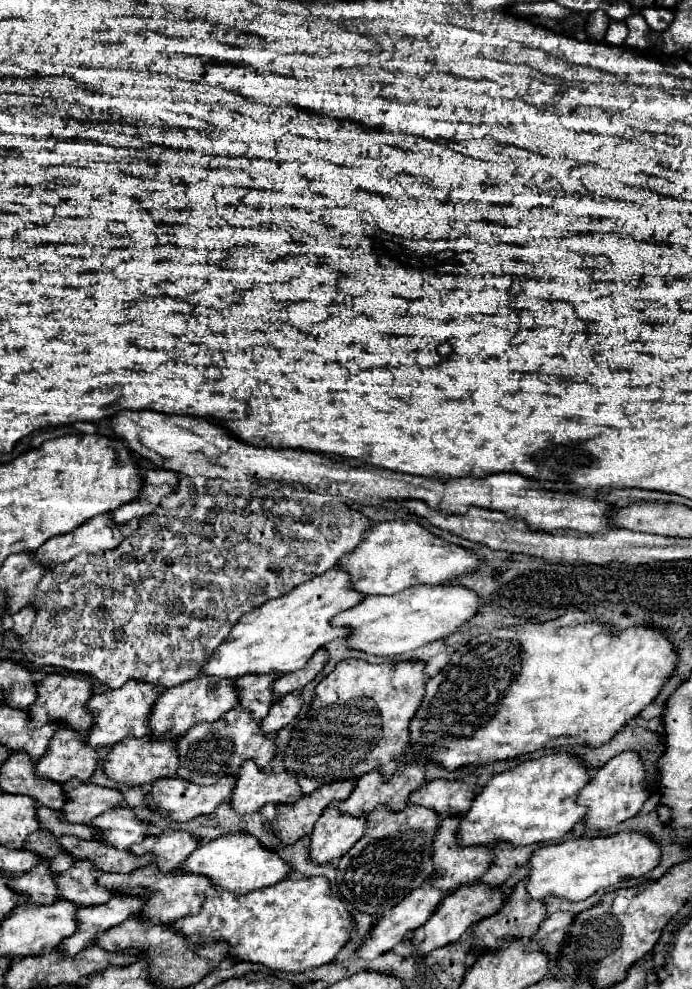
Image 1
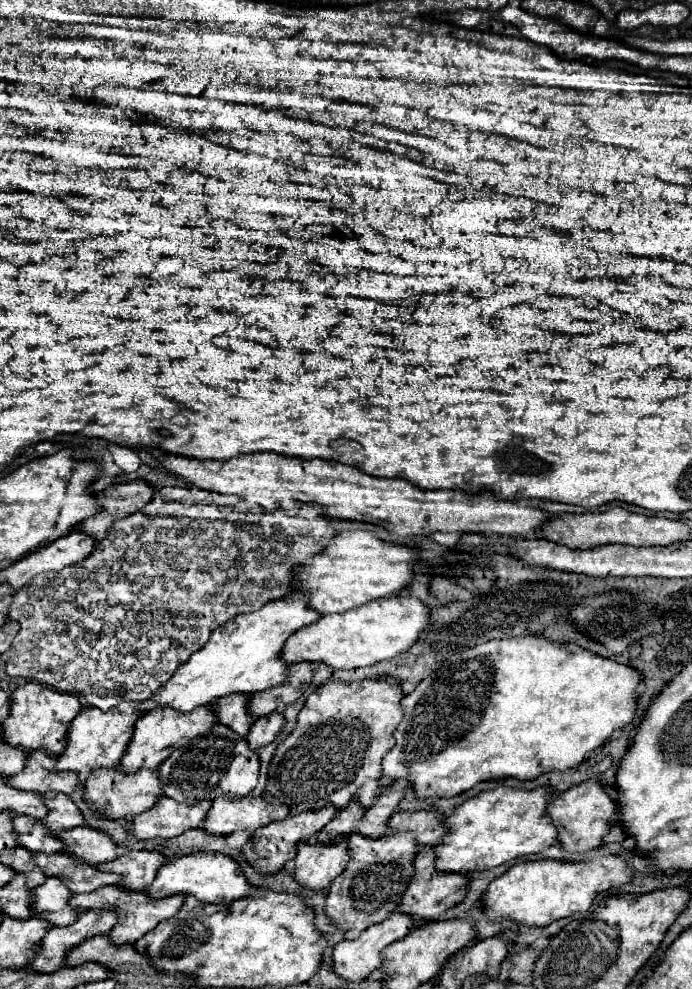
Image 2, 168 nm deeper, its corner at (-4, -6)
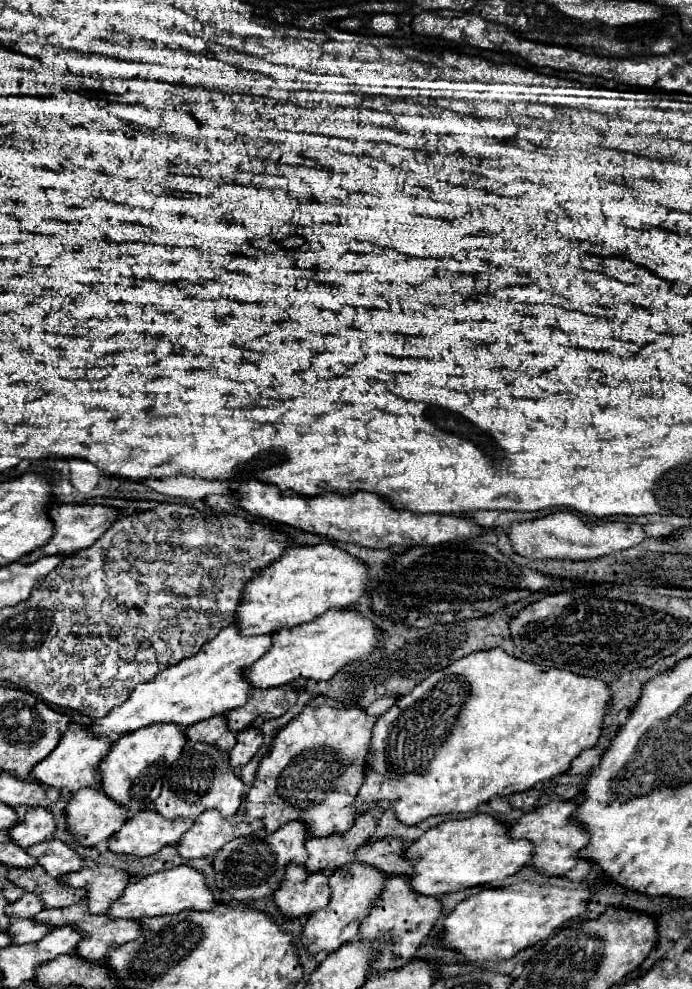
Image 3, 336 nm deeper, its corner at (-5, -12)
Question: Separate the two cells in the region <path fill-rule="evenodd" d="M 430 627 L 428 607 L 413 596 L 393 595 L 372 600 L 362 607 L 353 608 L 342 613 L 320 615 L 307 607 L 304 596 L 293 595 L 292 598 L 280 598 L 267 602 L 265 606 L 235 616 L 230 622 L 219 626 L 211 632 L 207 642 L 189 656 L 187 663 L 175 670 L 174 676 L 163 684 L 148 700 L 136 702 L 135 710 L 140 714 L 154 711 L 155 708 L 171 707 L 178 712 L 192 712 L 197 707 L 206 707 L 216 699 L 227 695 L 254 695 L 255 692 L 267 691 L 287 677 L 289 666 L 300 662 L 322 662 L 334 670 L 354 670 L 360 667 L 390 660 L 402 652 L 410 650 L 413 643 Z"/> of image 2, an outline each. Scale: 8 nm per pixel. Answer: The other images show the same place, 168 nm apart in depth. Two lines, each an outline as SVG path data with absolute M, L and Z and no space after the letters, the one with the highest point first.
M301 595L280 598L267 602L254 612L239 614L211 632L207 642L189 656L187 663L175 670L174 676L162 688L148 700L135 703L135 710L146 714L155 708L171 707L178 712L191 713L197 707L206 707L214 700L222 699L222 696L254 695L281 684L290 666L279 659L283 646L299 628L319 618L321 615L307 607L307 600Z
M393 595L347 612L321 615L319 620L299 628L289 637L279 659L290 665L322 662L335 671L354 670L402 655L429 627L430 612L422 601L413 596Z

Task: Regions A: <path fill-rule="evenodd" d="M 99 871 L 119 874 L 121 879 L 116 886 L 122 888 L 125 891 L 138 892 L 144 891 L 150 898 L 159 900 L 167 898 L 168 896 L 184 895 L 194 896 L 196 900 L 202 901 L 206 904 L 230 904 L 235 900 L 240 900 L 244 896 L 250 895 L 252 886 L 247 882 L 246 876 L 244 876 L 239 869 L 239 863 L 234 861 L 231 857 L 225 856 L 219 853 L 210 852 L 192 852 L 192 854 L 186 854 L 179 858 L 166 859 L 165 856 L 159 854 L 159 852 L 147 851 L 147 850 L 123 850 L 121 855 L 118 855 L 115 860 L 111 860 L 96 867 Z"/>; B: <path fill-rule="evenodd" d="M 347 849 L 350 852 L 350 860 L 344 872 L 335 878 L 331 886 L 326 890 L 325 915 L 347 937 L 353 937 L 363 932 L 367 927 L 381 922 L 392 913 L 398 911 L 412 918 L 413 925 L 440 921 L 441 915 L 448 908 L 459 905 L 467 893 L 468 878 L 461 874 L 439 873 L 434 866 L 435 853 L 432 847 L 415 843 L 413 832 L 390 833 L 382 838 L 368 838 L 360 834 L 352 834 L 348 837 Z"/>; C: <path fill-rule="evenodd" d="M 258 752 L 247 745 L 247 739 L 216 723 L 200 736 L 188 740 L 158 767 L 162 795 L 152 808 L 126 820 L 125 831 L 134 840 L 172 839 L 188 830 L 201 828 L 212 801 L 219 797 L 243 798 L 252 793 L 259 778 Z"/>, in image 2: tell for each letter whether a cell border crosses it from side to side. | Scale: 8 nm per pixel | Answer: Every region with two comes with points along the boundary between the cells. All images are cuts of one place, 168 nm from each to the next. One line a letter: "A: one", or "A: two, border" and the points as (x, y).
A: two, border (165, 858), (155, 874), (144, 890)
B: two, border (421, 847), (413, 859), (413, 877), (406, 886), (395, 908), (396, 910)
C: two, border (161, 795), (166, 795), (188, 804), (197, 803), (202, 799), (211, 801)

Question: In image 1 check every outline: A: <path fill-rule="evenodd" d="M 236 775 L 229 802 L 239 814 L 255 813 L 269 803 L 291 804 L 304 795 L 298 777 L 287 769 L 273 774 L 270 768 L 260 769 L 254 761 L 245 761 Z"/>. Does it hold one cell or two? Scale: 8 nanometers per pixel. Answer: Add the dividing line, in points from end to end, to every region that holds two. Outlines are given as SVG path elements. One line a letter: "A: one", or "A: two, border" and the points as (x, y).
A: one

